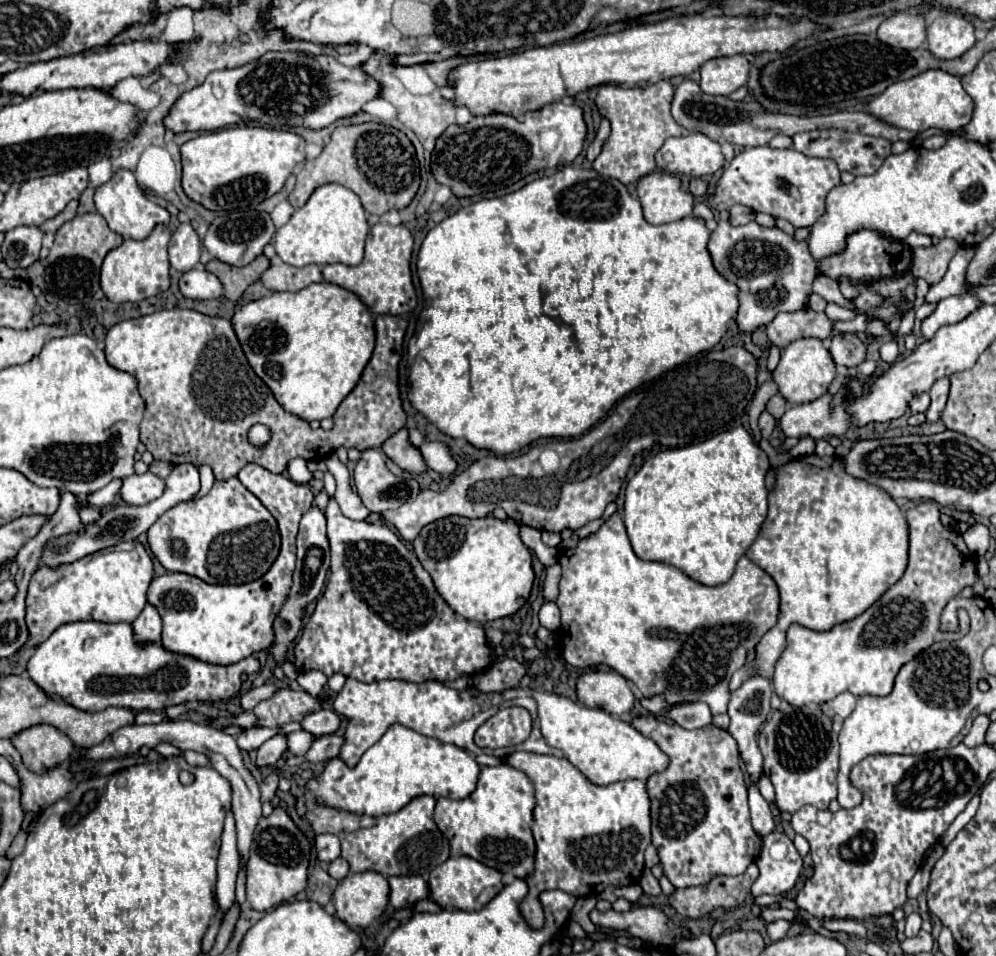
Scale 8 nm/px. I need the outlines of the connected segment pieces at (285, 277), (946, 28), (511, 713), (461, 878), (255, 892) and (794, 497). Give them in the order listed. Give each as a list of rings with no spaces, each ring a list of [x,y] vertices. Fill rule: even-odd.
[[[278,262],[272,264],[264,274],[262,274],[262,284],[270,290],[270,292],[280,292],[280,290],[288,290],[288,292],[296,292],[306,288],[308,284],[314,282],[322,282],[322,272],[318,266],[308,264],[302,268]]]
[[[940,12],[926,26],[926,42],[936,58],[958,58],[974,46],[974,26],[960,14]]]
[[[502,708],[496,716],[484,722],[476,730],[476,744],[482,748],[502,748],[516,746],[530,736],[532,720],[524,708]]]
[[[456,856],[456,858],[448,858],[444,864],[436,866],[430,872],[430,880],[428,880],[428,888],[430,888],[430,896],[432,900],[442,906],[442,908],[460,908],[460,910],[480,910],[482,906],[486,906],[502,888],[502,880],[500,880],[500,872],[492,870],[480,862],[476,862],[474,858],[468,856]]]
[[[274,808],[268,818],[262,818],[254,830],[254,840],[248,858],[248,880],[246,898],[254,910],[270,910],[282,902],[292,900],[306,888],[310,844],[304,834],[296,828],[284,808]]]
[[[800,456],[782,466],[774,466],[772,470],[776,474],[776,482],[768,494],[768,516],[758,538],[746,550],[746,556],[774,578],[780,590],[780,614],[776,626],[770,628],[756,644],[756,658],[732,676],[730,690],[736,690],[754,672],[764,674],[764,678],[772,678],[772,666],[784,650],[786,630],[790,624],[826,632],[836,624],[860,616],[902,578],[908,564],[908,524],[902,510],[878,486],[846,474],[840,456]]]

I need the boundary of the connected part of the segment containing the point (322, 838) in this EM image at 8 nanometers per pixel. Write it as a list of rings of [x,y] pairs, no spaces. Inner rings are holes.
[[[318,834],[314,840],[318,860],[332,862],[340,856],[340,840],[334,834]]]

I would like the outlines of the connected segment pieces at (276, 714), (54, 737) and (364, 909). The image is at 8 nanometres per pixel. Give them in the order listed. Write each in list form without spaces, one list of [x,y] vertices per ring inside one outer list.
[[[280,688],[274,692],[272,698],[262,700],[254,714],[258,718],[258,726],[276,728],[282,724],[288,724],[292,720],[302,720],[306,714],[318,712],[322,708],[320,698],[310,696],[304,690],[292,690],[292,688]]]
[[[46,724],[22,730],[12,738],[12,744],[20,752],[24,766],[36,774],[44,774],[46,770],[56,768],[68,760],[74,750],[74,744],[68,736]]]
[[[348,874],[332,894],[336,918],[350,928],[368,928],[388,906],[388,892],[388,880],[382,874]]]

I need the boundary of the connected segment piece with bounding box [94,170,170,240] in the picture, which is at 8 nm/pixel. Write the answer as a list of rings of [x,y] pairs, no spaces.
[[[118,170],[106,184],[96,188],[94,194],[94,204],[96,212],[108,222],[108,228],[122,238],[132,238],[132,240],[144,240],[156,224],[168,224],[170,213],[166,208],[150,202],[142,190],[138,188],[138,182],[130,170]]]

